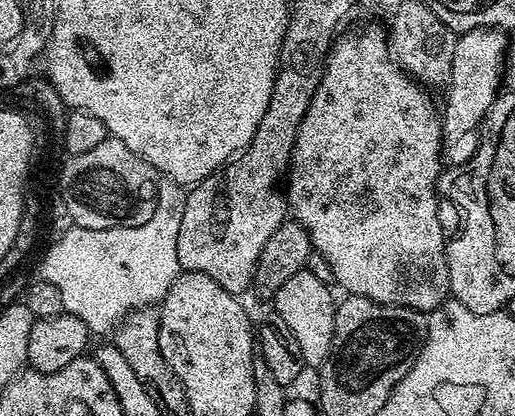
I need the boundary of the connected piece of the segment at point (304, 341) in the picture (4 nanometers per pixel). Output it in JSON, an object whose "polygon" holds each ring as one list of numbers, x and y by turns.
{"polygon":[[303,268,295,275,291,275,291,279,287,279,287,283,283,283,283,287,279,287,279,291,272,294,271,309,291,330,291,336,299,346,302,366,319,367,331,351,331,339,335,335,337,301,332,291,315,274,309,272,308,268]]}

